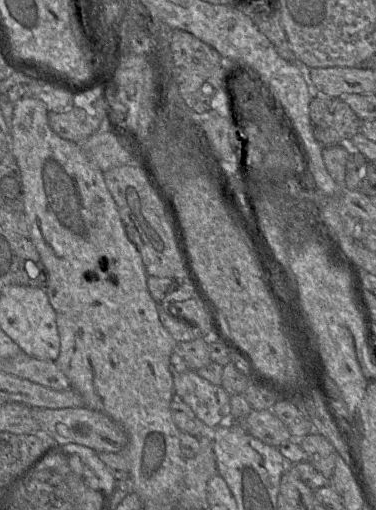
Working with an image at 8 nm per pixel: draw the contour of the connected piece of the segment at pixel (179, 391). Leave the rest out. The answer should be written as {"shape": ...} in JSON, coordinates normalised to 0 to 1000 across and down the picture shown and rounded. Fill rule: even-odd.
{"shape":[[[505,725],[460,737],[463,775],[476,778],[516,808],[521,818],[553,837],[577,837],[590,822],[614,820],[612,775],[585,757],[524,735]]]}

